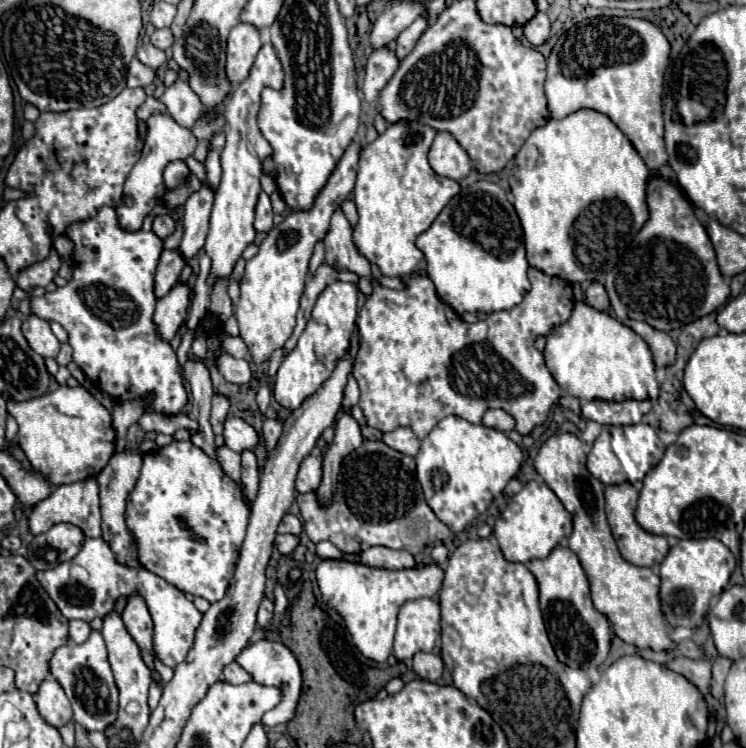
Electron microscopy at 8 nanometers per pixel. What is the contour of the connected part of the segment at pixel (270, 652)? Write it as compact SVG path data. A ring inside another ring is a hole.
M257 640L257 642L253 642L241 650L241 654L237 656L237 662L251 674L251 678L255 682L281 688L281 692L283 692L281 704L263 716L263 724L265 726L277 726L281 722L289 722L295 716L295 706L297 706L299 694L301 694L301 670L299 670L299 664L297 664L297 658L293 656L293 652L281 642Z

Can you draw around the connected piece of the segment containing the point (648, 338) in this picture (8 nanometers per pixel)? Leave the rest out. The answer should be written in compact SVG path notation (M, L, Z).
M625 320L625 324L631 330L635 330L647 342L647 346L651 348L651 354L653 354L653 360L655 360L657 368L665 368L665 366L671 366L675 362L677 346L675 346L675 342L673 342L673 338L669 334L659 332L659 330L651 328L649 324L637 322L637 320Z

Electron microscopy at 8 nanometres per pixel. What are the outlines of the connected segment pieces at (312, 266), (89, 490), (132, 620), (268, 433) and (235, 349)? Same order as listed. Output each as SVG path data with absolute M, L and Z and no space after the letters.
M319 241L316 243L313 255L309 263L309 274L313 275L315 270L323 263L325 259L324 242Z
M87 478L87 480L81 480L81 482L73 482L73 484L65 484L65 486L59 486L55 488L55 492L41 500L35 508L33 508L33 514L29 518L29 528L31 528L31 534L41 534L41 532L47 532L53 524L59 524L59 522L71 522L75 526L79 526L87 538L99 538L101 536L101 512L99 502L99 485L95 482L95 478Z
M133 594L123 610L123 620L129 630L129 634L135 638L135 642L141 646L145 664L153 670L153 678L159 680L159 672L153 668L153 656L151 656L151 638L153 638L153 620L147 610L145 600L141 600L141 594Z
M279 416L277 418L265 418L265 422L263 422L263 438L265 438L267 450L271 450L277 444L281 432L283 432L283 418L279 418Z
M227 336L225 342L223 342L223 350L225 350L227 354L231 354L233 358L245 358L245 356L247 356L247 346L243 344L241 338Z

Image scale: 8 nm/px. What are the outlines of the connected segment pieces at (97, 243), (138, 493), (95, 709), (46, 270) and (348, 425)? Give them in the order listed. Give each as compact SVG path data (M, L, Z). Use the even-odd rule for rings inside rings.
M101 208L93 220L69 224L65 234L75 244L73 276L67 286L57 288L55 292L47 292L39 298L31 296L31 312L43 320L55 320L67 330L69 344L73 348L73 362L99 390L109 394L113 400L125 402L151 396L153 400L147 406L147 412L161 412L165 416L179 414L189 400L183 386L181 364L171 344L157 336L157 326L153 324L153 312L157 304L155 268L163 252L163 240L147 230L121 230L113 208Z
M173 440L171 444L163 446L163 448L157 448L157 450L151 450L143 456L143 466L141 466L141 476L133 488L133 492L129 494L129 500L127 500L127 510L125 510L125 520L127 520L127 528L131 530L135 542L137 542L137 550L139 550L139 562L153 574L165 578L169 584L173 584L175 588L179 588L181 592L189 592L193 596L201 596L209 602L217 602L225 596L225 590L233 578L233 570L235 570L235 564L237 564L237 556L239 556L239 550L241 550L241 544L243 544L243 538L245 538L245 528L247 528L247 522L249 522L249 506L245 504L243 500L243 492L239 488L239 484L235 484L223 470L221 466L217 464L217 460L205 456L205 452L201 452L201 448L197 448L193 442L177 442Z
M93 632L87 642L83 644L65 644L55 650L51 658L51 674L57 678L61 688L65 690L67 698L71 700L75 722L83 726L85 732L105 732L117 722L117 708L119 708L119 688L115 684L111 664L107 658L107 648L103 642L101 632Z
M51 248L51 254L45 260L35 262L29 268L23 268L19 272L17 286L21 290L27 290L27 292L33 290L33 288L37 288L37 286L47 286L55 278L59 266L61 266L61 258L59 258L57 250Z
M343 414L335 426L335 438L327 448L327 452L323 454L323 480L321 480L321 486L317 488L317 496L321 504L325 506L331 504L333 492L337 488L337 472L339 472L341 460L361 444L363 444L363 438L361 438L357 420L351 414Z

